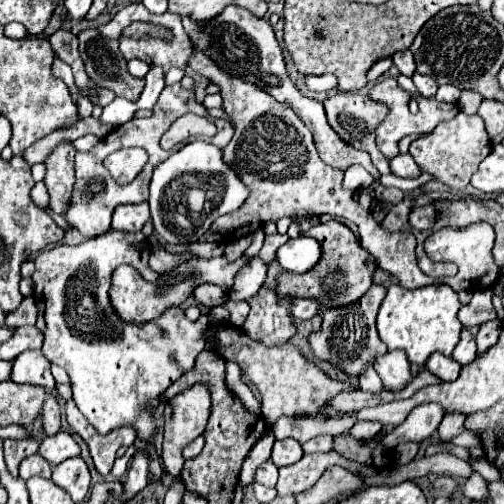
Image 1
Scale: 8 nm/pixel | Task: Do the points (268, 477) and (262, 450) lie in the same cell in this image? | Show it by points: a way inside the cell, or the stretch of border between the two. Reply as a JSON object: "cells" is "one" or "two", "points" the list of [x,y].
{"cells":"two","points":[[254,480],[255,471],[258,470],[261,467],[261,465],[264,462],[266,462],[266,460],[271,459]]}

